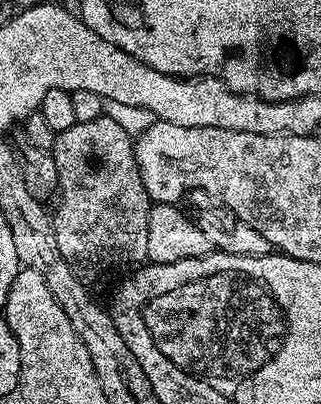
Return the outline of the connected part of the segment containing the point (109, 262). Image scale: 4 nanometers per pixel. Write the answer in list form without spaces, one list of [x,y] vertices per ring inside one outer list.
[[[104,114],[95,122],[77,122],[71,126],[71,130],[56,133],[51,155],[57,167],[57,191],[61,205],[57,212],[55,208],[52,213],[53,229],[63,258],[74,270],[82,273],[105,272],[120,264],[141,266],[149,259],[147,218],[151,201],[133,153],[134,143],[134,137],[129,136],[119,122]]]

